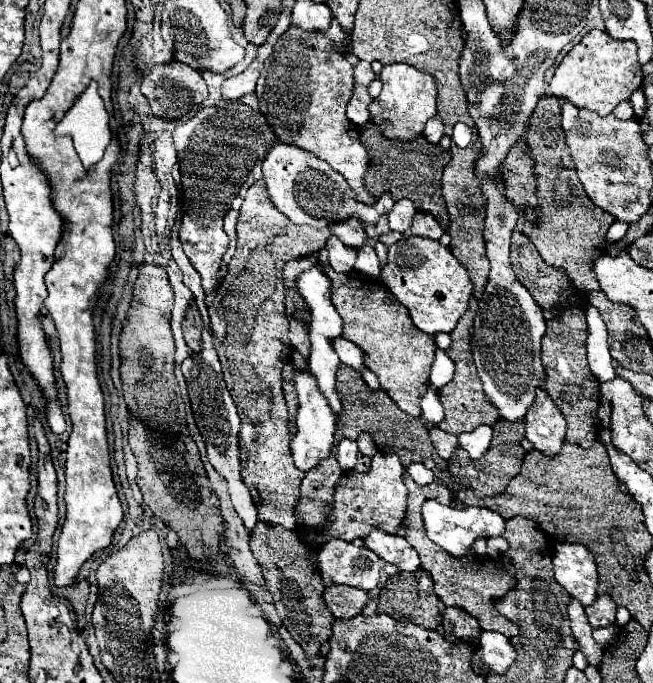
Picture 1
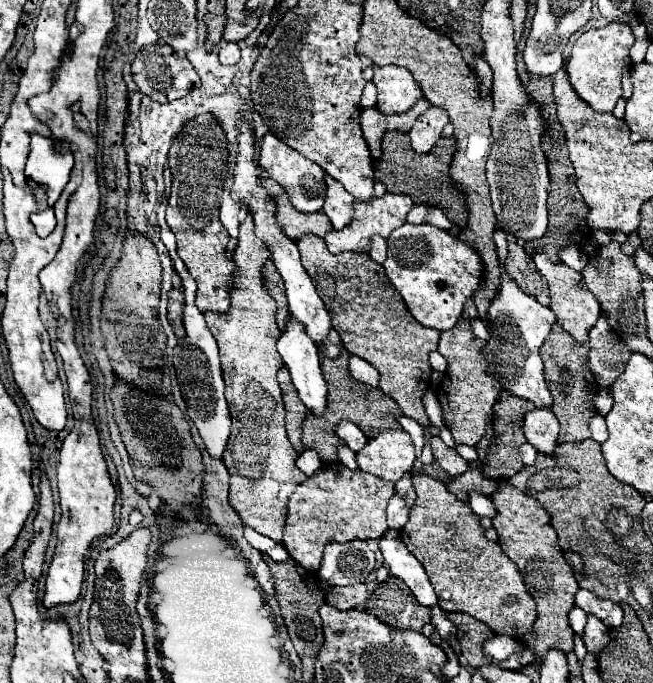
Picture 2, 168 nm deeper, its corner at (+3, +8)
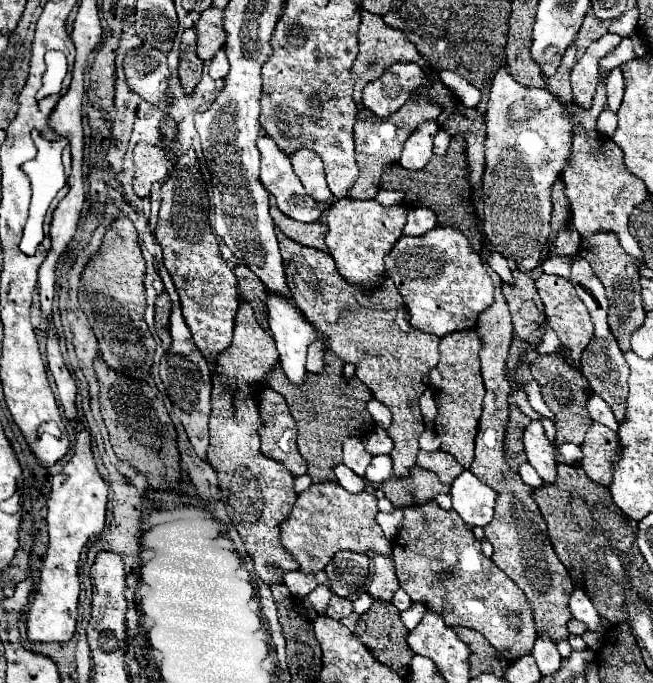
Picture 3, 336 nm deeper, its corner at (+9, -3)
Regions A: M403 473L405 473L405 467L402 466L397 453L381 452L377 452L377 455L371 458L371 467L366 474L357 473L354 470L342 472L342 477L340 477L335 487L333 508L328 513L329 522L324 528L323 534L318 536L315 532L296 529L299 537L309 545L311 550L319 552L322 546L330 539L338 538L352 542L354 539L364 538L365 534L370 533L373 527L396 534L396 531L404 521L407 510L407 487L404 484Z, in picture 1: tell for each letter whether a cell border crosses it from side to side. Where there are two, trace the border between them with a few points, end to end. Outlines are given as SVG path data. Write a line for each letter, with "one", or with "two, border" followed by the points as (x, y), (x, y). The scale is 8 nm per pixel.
A: one

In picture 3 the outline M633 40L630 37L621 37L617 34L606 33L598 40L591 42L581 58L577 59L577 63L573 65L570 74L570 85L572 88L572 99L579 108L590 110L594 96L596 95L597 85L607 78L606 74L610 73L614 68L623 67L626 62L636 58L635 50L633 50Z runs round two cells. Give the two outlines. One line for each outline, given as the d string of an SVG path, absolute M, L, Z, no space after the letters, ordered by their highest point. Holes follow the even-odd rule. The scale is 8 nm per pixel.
M606 33L598 40L591 42L581 58L573 65L570 74L572 99L579 108L590 110L597 85L607 78L601 69L600 61L621 42L622 37L613 33Z
M623 37L621 42L614 48L613 51L607 54L600 61L601 69L605 74L608 74L614 68L623 67L626 62L636 58L635 50L633 50L633 40L630 37Z

